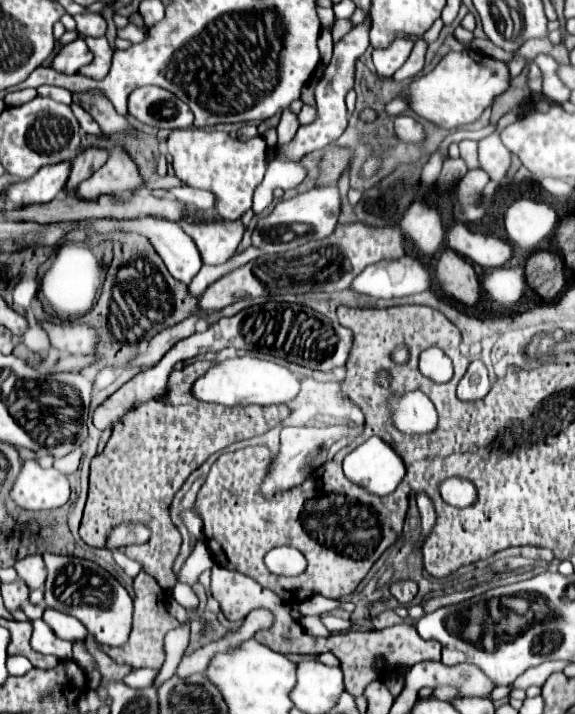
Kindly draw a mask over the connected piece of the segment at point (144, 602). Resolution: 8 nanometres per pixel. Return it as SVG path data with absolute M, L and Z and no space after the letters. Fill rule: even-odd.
M140 572L134 578L134 592L136 592L134 626L132 626L132 634L130 634L128 642L120 648L102 648L102 650L118 664L128 664L132 668L160 668L164 662L164 636L178 622L164 610L164 602L162 602L164 592L150 574Z

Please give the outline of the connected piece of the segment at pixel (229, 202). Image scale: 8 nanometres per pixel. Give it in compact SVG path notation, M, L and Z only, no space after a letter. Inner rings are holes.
M200 128L172 130L166 138L166 148L172 154L172 166L180 180L188 186L204 188L216 196L216 212L226 220L238 220L252 208L252 194L266 172L266 142L252 138L248 142L232 140L226 132L208 132Z

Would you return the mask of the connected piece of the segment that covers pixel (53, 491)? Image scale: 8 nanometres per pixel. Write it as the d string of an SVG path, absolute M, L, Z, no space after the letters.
M26 460L12 490L10 498L24 510L48 510L68 502L70 486L62 472L54 468L40 468L38 462Z

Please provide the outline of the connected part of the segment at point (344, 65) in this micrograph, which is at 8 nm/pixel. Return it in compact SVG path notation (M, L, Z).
M358 24L354 26L338 44L334 44L334 54L332 54L332 60L330 64L326 66L324 70L324 76L318 80L316 84L316 108L318 108L318 120L308 124L308 126L300 126L296 136L288 142L288 144L280 144L276 146L276 152L282 160L290 160L290 162L298 162L302 160L306 154L310 152L316 152L316 150L322 150L326 148L328 144L336 142L346 126L348 126L348 112L346 112L346 94L350 92L352 84L354 84L354 64L356 60L364 54L364 50L370 46L368 42L368 24Z

